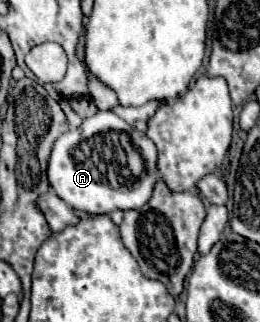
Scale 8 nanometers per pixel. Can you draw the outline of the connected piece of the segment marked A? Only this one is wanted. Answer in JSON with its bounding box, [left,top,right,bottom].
[47,111,157,215]

